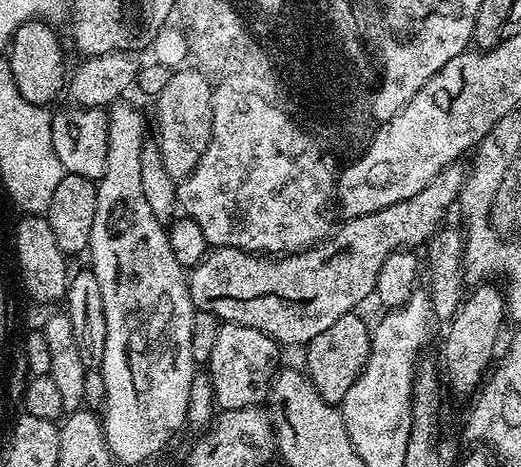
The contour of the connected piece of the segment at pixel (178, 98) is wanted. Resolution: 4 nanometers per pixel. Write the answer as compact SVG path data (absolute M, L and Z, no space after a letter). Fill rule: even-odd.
M193 67L174 70L167 81L167 86L155 99L157 105L157 142L163 165L167 173L176 181L185 180L193 173L203 151L210 141L211 105L214 92L207 78Z

